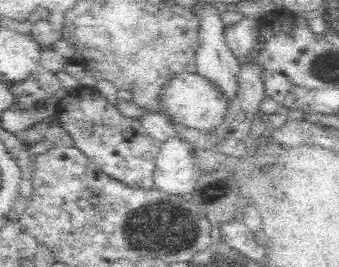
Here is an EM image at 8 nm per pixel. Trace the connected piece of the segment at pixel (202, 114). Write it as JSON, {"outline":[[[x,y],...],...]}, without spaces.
{"outline":[[[179,73],[168,83],[164,93],[163,103],[165,103],[172,118],[203,132],[212,132],[214,127],[222,124],[232,99],[215,80],[206,79],[198,73]]]}

